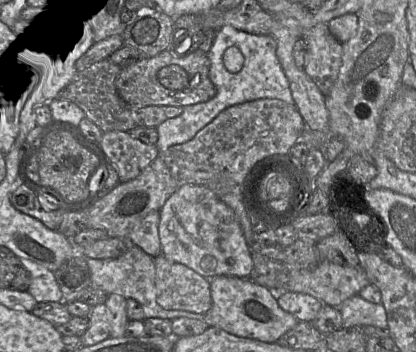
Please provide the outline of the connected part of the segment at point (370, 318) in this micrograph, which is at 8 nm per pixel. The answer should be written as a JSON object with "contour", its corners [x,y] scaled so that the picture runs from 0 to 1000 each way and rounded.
{"contour":[[[853,838],[805,875],[817,884],[829,932],[901,926],[933,935],[928,884],[918,864],[899,864]]]}

